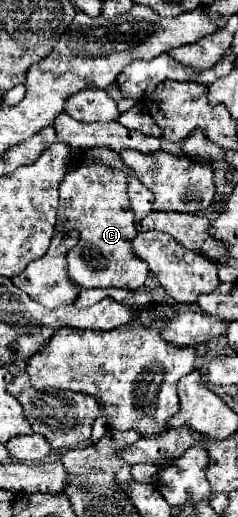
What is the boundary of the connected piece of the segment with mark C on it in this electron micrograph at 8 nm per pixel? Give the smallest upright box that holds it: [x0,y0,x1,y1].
[56,160,148,292]

